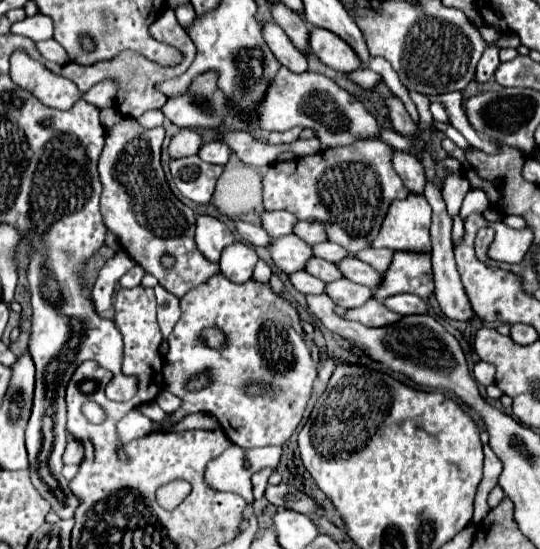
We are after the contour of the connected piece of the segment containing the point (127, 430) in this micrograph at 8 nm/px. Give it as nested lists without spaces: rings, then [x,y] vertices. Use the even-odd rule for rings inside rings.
[[[137,409],[129,411],[121,419],[121,423],[117,424],[117,433],[122,445],[127,443],[127,441],[137,439],[137,437],[145,437],[151,431],[153,431],[151,419],[147,419],[145,415],[141,415]]]

